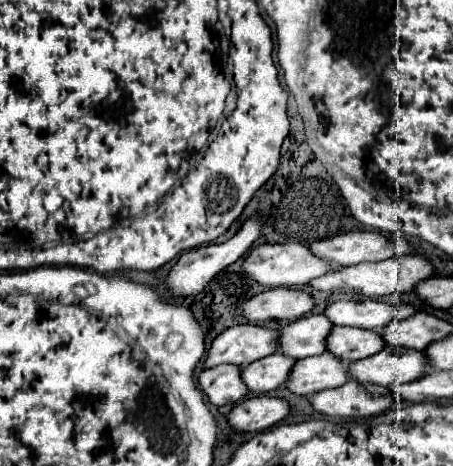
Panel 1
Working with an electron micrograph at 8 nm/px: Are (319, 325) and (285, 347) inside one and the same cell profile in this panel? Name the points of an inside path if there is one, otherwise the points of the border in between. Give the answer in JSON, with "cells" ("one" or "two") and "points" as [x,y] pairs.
{"cells":"one","points":[[302,333]]}

